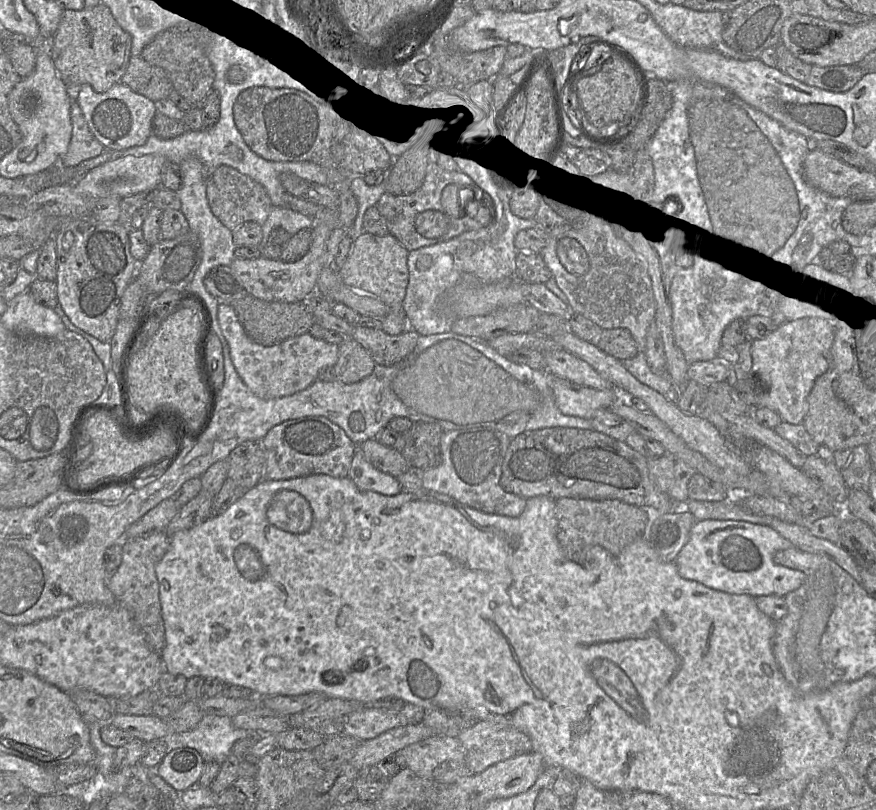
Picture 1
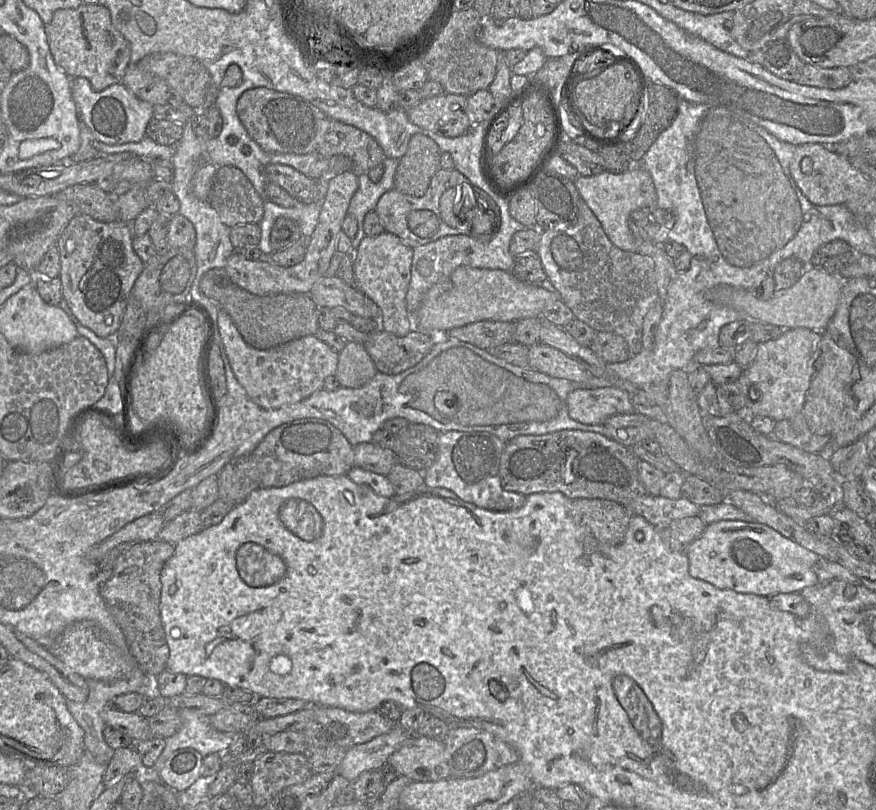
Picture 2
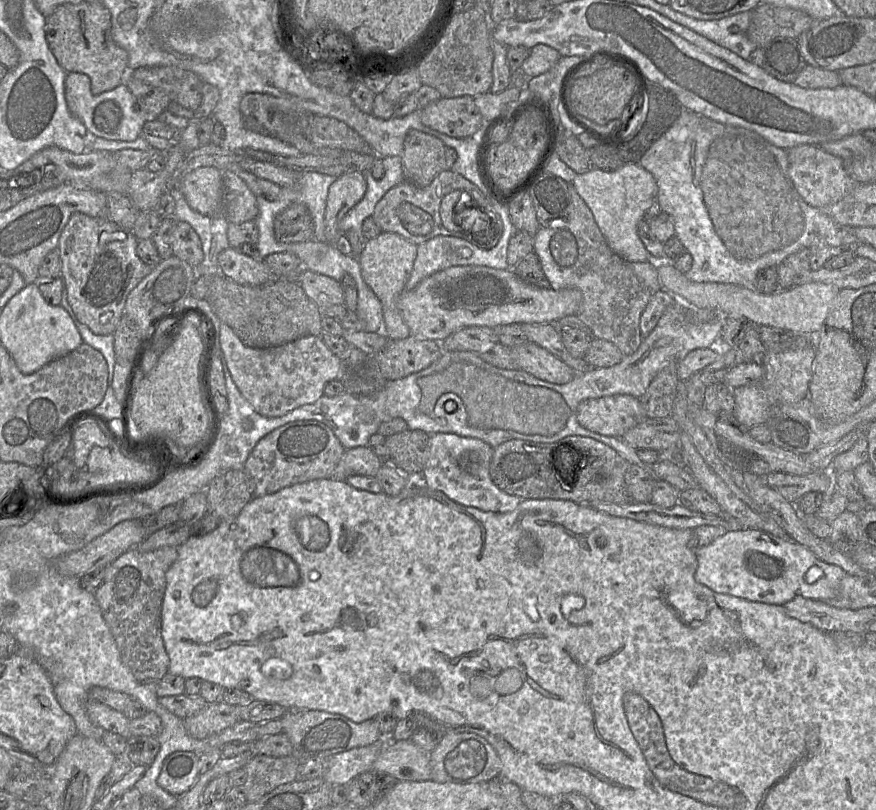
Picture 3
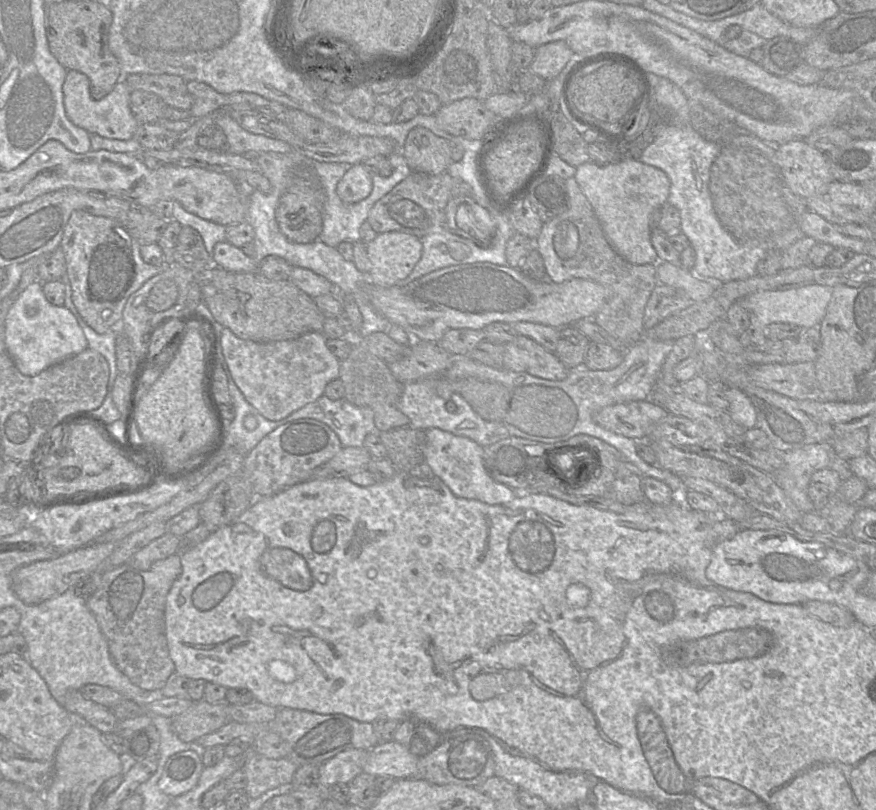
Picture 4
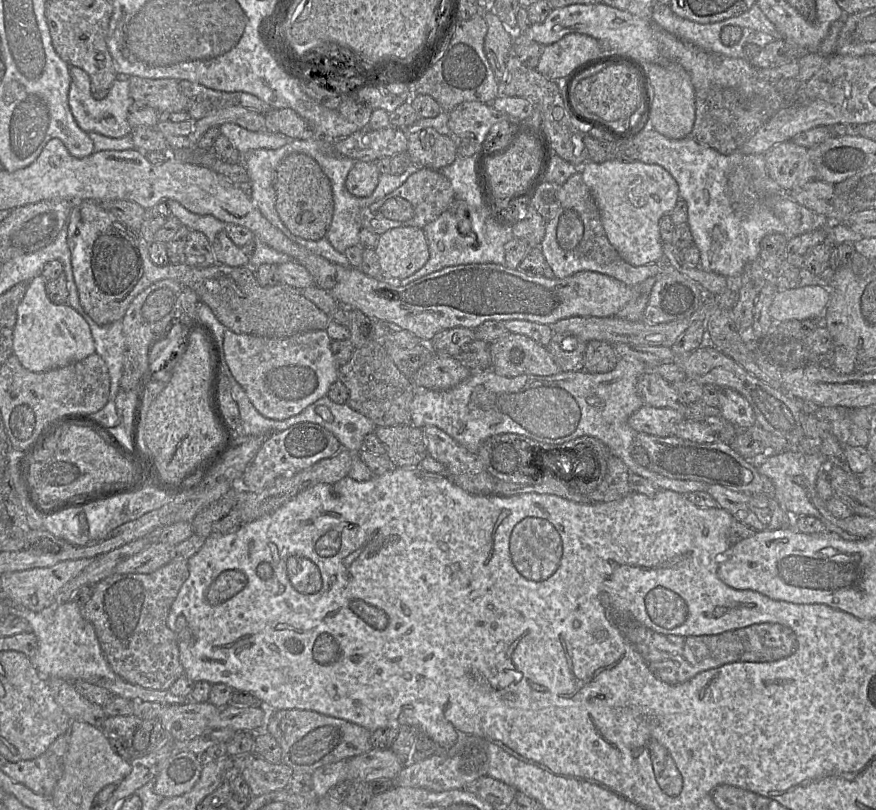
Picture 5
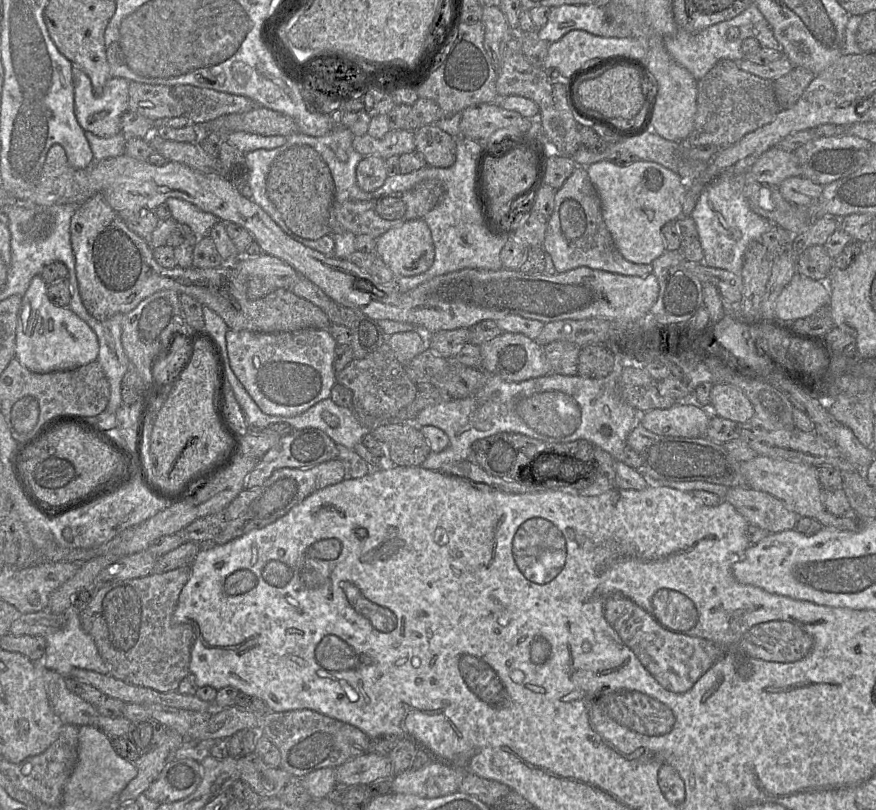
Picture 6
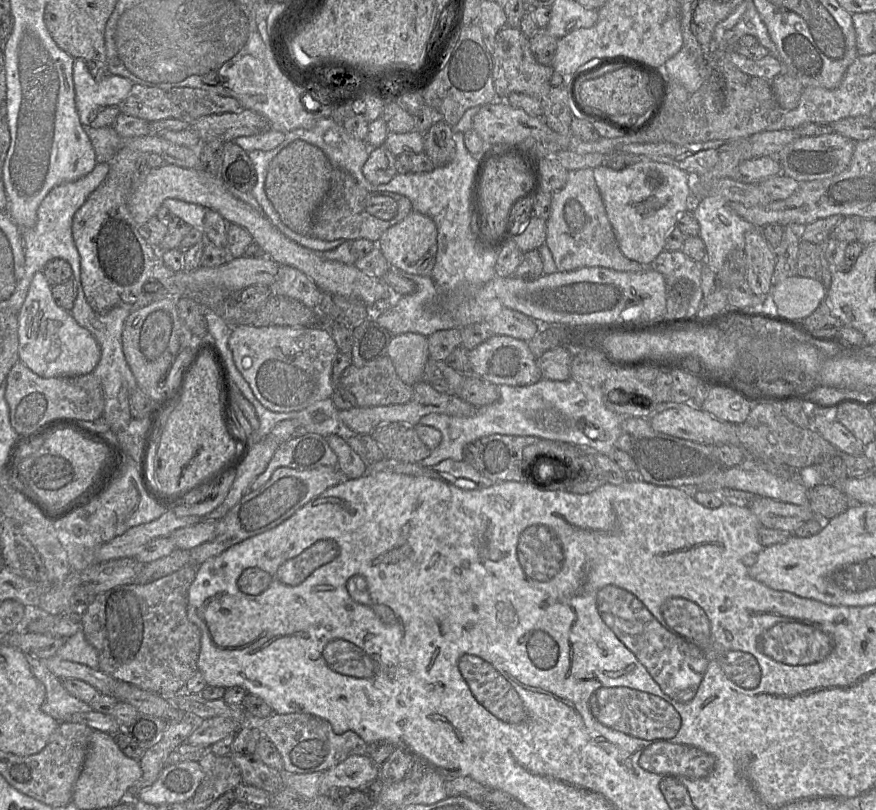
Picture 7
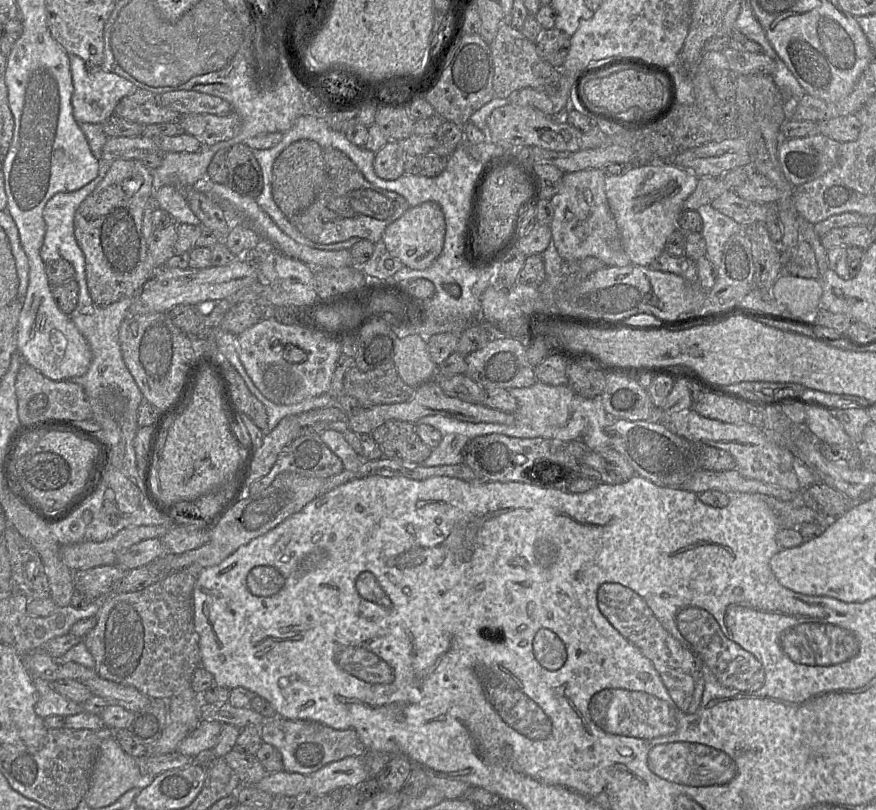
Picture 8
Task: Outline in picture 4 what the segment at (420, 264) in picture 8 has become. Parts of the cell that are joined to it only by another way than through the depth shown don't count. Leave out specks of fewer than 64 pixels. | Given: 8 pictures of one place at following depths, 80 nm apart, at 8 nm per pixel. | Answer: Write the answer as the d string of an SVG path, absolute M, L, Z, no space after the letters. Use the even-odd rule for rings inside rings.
M389 231L377 234L372 241L366 243L368 258L371 262L371 270L367 274L368 279L372 284L382 287L399 284L420 260L422 248L421 239L408 233Z

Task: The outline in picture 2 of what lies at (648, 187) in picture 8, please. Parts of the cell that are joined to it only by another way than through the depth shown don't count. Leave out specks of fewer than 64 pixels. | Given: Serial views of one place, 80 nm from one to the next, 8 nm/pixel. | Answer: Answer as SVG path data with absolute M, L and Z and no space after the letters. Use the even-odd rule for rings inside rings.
M634 165L622 173L611 173L604 170L594 176L579 175L574 182L580 197L597 217L610 241L621 250L629 252L638 250L639 241L636 240L629 228L629 217L633 211L640 207L642 186L648 174L649 172L643 168Z

